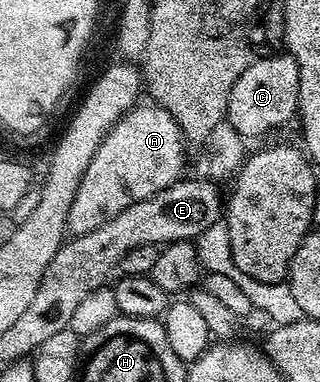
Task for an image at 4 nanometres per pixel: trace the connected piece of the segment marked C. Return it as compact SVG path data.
M277 51L273 57L261 57L250 60L247 71L239 75L235 87L231 87L229 112L227 119L235 131L239 131L246 139L261 137L280 125L298 116L299 110L299 67L288 52Z

